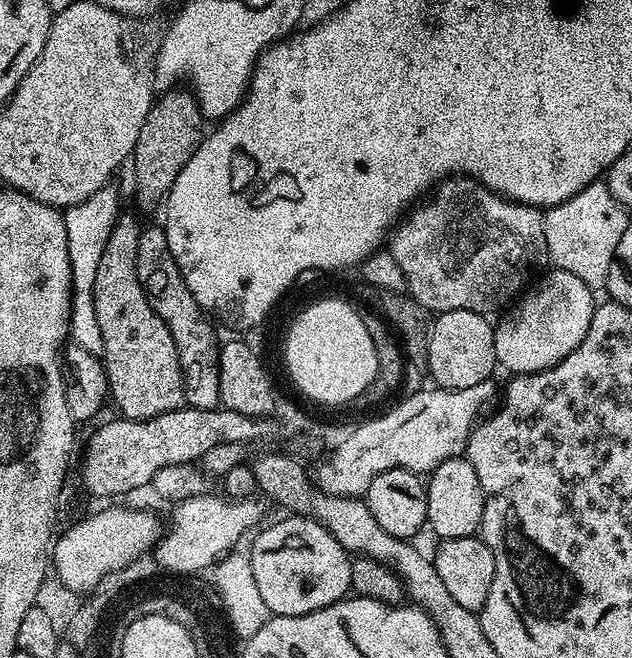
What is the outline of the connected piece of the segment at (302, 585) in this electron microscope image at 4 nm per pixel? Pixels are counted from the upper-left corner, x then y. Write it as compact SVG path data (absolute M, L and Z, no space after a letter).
M309 516L285 517L269 528L261 527L250 549L254 579L271 615L301 616L345 599L350 592L350 553L330 530Z

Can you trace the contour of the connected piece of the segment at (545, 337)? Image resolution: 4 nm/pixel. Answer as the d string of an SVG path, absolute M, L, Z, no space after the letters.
M561 268L549 271L549 273L549 276L541 275L499 317L501 320L495 321L494 354L496 355L496 363L501 369L509 368L509 373L541 372L554 367L558 362L562 362L562 358L566 358L566 354L570 354L580 345L582 338L586 338L586 330L590 330L590 318L598 303L597 297L592 297L595 296L593 289L588 288L586 282L582 282L582 278Z

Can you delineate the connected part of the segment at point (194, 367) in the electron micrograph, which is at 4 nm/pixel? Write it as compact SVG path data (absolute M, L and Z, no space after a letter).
M145 227L140 233L138 242L138 282L142 282L142 290L146 290L146 298L150 306L154 306L154 314L166 322L166 330L170 330L170 338L174 338L174 346L178 346L178 362L184 375L184 402L190 408L214 408L220 404L220 345L216 340L216 332L212 329L209 313L190 294L190 286L182 278L182 270L178 270L178 262L174 262L174 254L170 254L170 246L166 242L163 227Z

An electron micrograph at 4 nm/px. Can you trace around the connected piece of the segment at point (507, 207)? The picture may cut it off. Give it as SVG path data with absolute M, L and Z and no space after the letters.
M467 176L441 180L427 199L417 203L391 229L386 248L402 270L407 295L430 314L450 310L499 313L529 287L530 281L541 271L539 268L548 260L544 212L529 204L519 204L517 200L507 200Z

